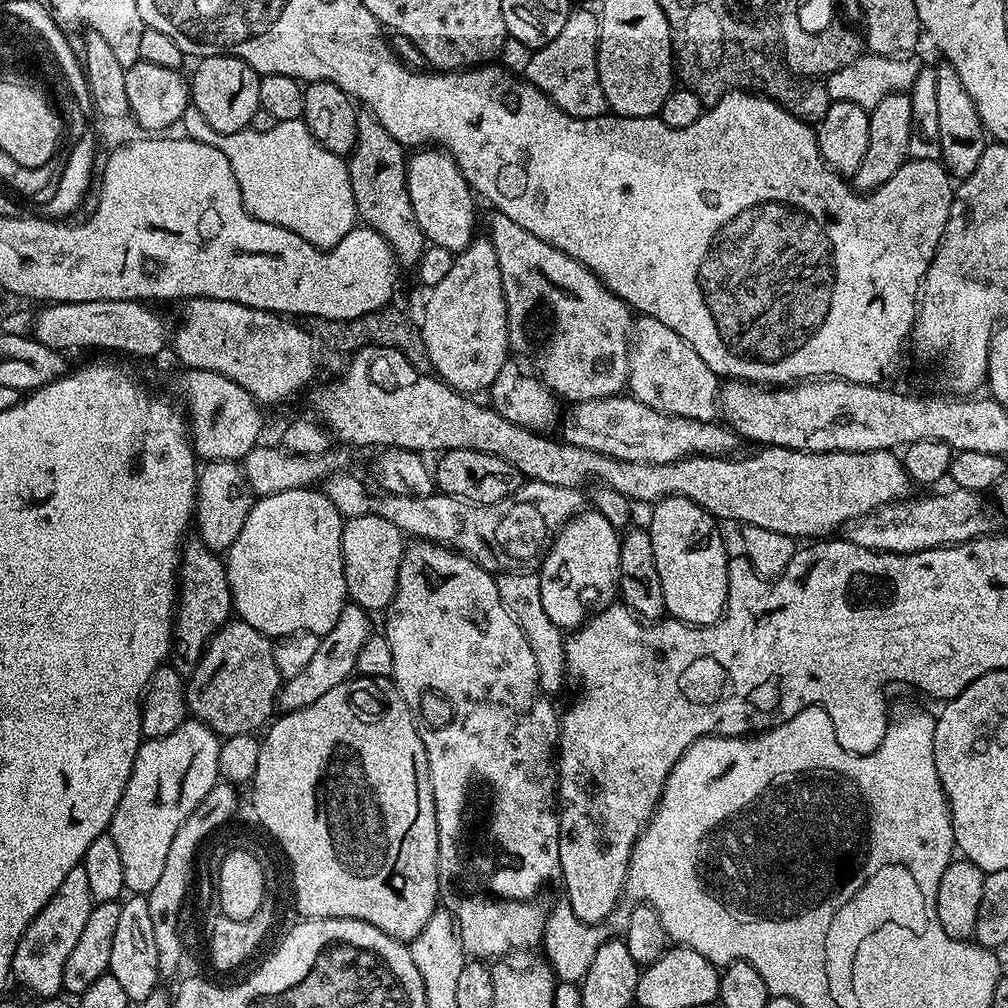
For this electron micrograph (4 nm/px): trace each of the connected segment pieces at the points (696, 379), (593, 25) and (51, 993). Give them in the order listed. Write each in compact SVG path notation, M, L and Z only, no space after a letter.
M640 316L633 323L628 345L627 391L638 402L667 416L690 418L703 424L713 423L721 403L722 384L716 373L698 358L698 354L670 326L662 326L649 316Z
M577 7L569 12L562 34L546 46L535 49L525 66L523 75L528 83L542 90L566 114L578 118L603 116L609 111L602 94L602 82L598 78L596 46L600 42L600 18L595 11Z
M78 866L70 870L66 878L62 878L62 886L58 886L56 893L48 900L48 905L38 915L33 916L28 929L16 943L11 970L15 983L17 980L22 987L37 992L37 997L55 997L64 987L66 958L70 958L70 950L74 950L93 907L90 878L86 878L83 866Z

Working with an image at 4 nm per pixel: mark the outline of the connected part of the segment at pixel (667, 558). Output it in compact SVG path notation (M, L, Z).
M667 496L665 500L655 501L652 521L646 524L650 542L654 546L654 562L658 562L658 578L662 578L662 598L665 613L671 619L684 624L703 626L714 624L724 615L728 606L728 565L730 552L724 549L720 537L718 521L702 506L690 502L685 496Z

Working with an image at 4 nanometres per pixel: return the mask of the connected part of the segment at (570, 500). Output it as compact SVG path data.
M348 470L332 473L322 484L326 498L334 502L341 516L381 516L386 522L394 522L405 537L443 544L470 557L475 564L493 574L535 569L548 555L552 543L568 521L586 508L586 496L581 489L550 486L550 482L537 480L521 483L516 493L493 504L475 504L439 490L433 491L431 496L393 492L372 496L373 489L369 488L358 477L351 476Z

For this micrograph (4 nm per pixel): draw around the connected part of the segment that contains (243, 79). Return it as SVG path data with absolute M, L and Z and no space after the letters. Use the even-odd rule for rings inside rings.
M206 56L199 61L200 68L190 72L190 104L206 118L216 132L234 134L243 132L261 111L258 98L260 76L246 62L233 56Z

